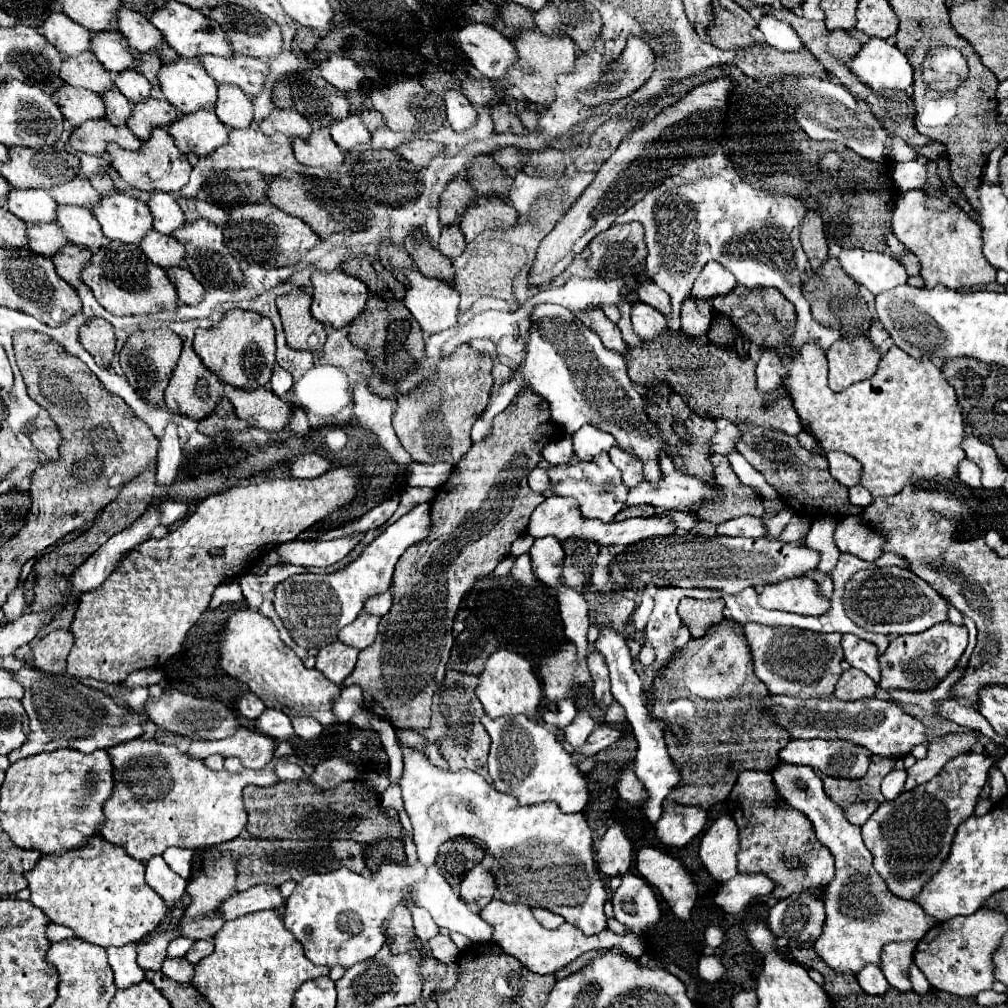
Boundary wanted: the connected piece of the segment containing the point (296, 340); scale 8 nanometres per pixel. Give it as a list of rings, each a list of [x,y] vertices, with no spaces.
[[[293,288],[289,294],[277,296],[277,310],[283,320],[287,344],[295,350],[307,350],[307,338],[317,336],[325,342],[325,328],[311,316],[311,294],[305,288]]]

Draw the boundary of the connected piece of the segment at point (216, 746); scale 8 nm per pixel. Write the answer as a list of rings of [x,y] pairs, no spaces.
[[[239,728],[233,736],[227,736],[217,742],[191,742],[189,756],[191,758],[207,758],[211,754],[221,754],[223,758],[237,756],[245,768],[265,768],[273,762],[277,750],[277,742],[259,732],[251,732],[247,728]]]

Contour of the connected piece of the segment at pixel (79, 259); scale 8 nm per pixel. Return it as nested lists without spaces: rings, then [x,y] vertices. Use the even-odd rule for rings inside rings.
[[[75,244],[63,246],[63,250],[53,258],[53,264],[57,268],[57,274],[71,286],[79,286],[81,282],[81,270],[91,258],[91,250]]]

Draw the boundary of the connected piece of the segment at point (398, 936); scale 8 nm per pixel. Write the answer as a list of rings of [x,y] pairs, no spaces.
[[[397,906],[393,916],[383,926],[387,934],[387,944],[393,952],[407,952],[411,948],[423,948],[423,942],[417,938],[411,922],[411,914],[405,906]]]

